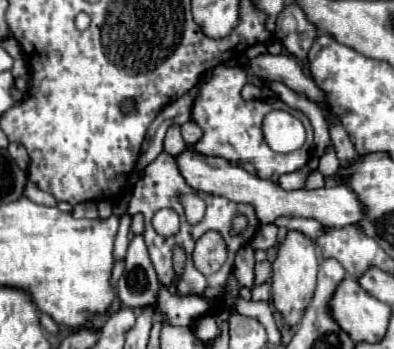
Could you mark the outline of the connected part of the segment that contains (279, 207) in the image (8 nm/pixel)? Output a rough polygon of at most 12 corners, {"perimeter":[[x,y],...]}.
{"perimeter":[[195,150],[179,154],[191,188],[279,216],[345,228],[363,216],[343,184],[283,190]]}

